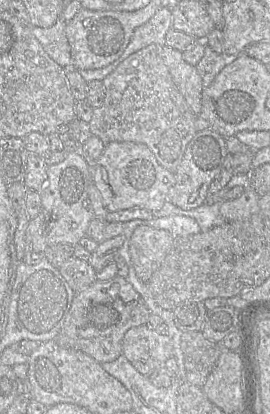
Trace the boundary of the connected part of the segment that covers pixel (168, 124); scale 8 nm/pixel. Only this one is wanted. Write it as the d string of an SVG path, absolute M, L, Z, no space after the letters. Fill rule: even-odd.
M150 44L129 55L102 82L105 88L103 104L93 109L89 121L92 135L99 137L105 144L110 142L136 142L149 147L157 162L165 169L175 173L189 142L196 134L197 116L192 112L184 96L177 88L163 59L164 46Z

